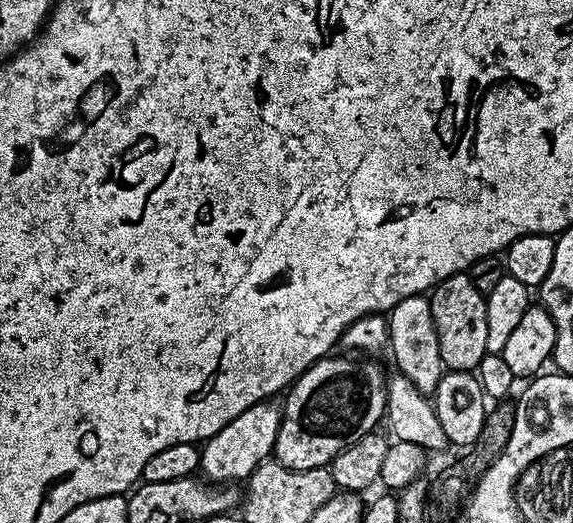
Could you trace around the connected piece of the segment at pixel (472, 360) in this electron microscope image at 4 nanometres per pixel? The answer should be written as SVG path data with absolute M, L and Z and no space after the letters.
M457 272L439 282L429 296L431 318L435 318L435 334L439 336L439 354L446 369L472 373L487 354L486 293L477 289L469 272Z

